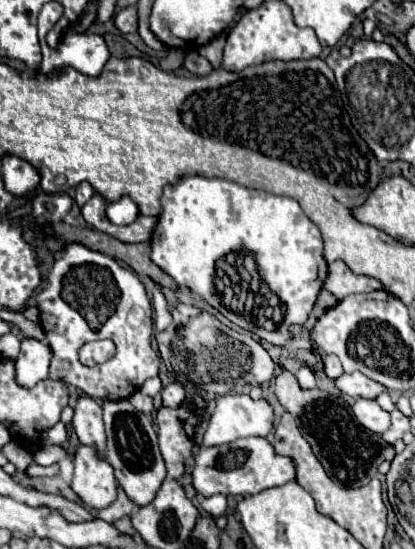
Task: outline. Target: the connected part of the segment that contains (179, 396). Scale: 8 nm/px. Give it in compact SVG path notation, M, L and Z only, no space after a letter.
M169 383L169 385L161 391L161 395L163 395L163 405L167 405L167 407L177 407L177 405L181 405L181 403L185 401L187 391L185 391L185 387L183 387L181 383Z

